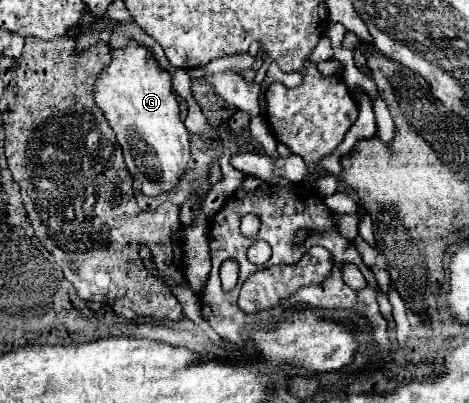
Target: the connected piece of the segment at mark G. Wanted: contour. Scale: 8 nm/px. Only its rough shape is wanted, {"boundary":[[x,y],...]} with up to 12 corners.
{"boundary":[[136,41],[114,49],[94,101],[142,193],[190,161],[172,77]]}

